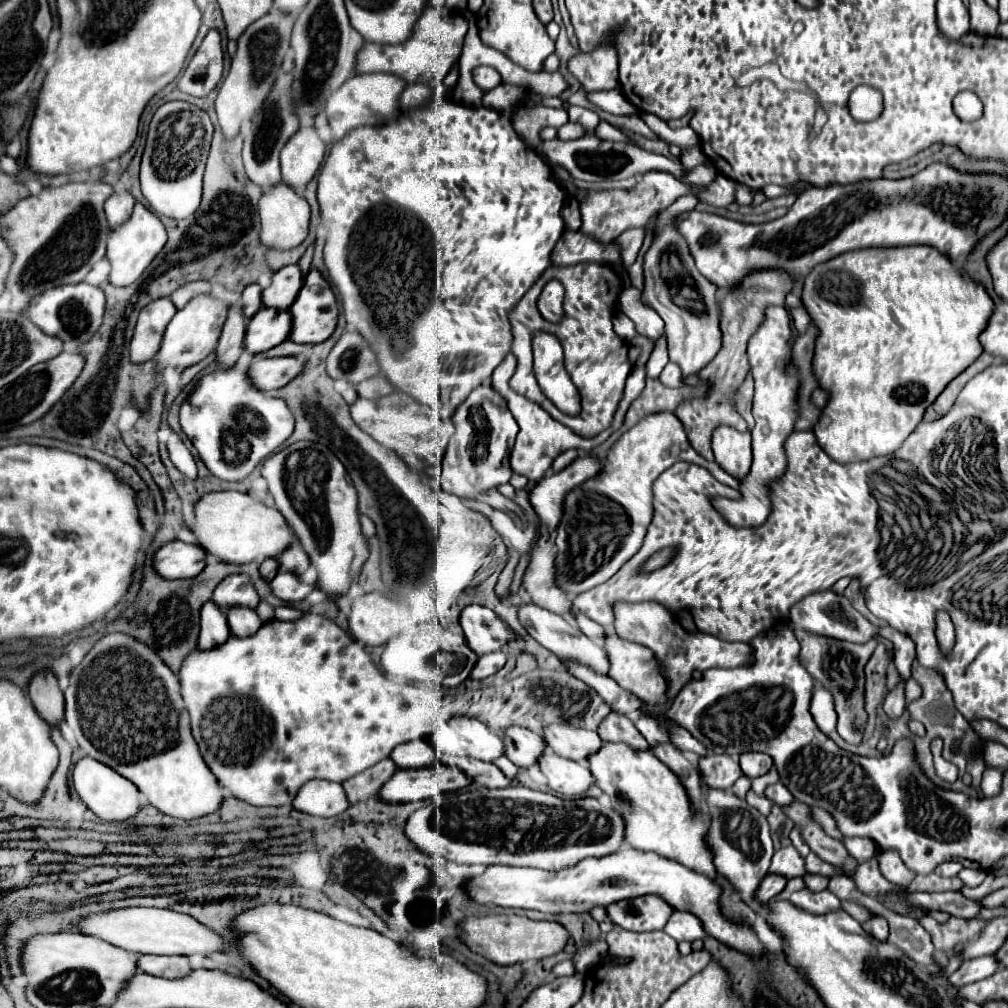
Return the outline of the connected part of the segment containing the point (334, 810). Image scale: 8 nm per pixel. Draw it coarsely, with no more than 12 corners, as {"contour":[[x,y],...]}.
{"contour":[[309,781],[293,799],[297,811],[337,817],[351,807],[343,787]]}

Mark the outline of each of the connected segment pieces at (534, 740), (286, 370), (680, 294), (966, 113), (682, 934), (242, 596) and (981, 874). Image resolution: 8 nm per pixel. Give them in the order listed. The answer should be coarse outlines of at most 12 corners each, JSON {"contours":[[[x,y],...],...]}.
{"contours":[[[523,727],[505,731],[505,755],[535,767],[547,741]],[[259,357],[247,379],[261,393],[287,385],[303,369],[295,357]],[[703,185],[661,213],[643,301],[665,321],[683,377],[719,353],[717,285],[671,225]],[[971,91],[953,99],[955,114],[963,121],[975,121],[983,105]],[[675,911],[665,933],[689,943],[707,937],[699,917]],[[229,575],[211,601],[223,613],[235,605],[257,609],[247,575]],[[963,869],[959,877],[967,887],[977,887],[987,877],[979,869]]]}

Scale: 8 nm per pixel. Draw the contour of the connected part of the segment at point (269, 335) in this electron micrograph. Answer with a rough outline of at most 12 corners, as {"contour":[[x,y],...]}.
{"contour":[[263,307],[249,323],[245,351],[259,355],[289,337],[291,315]]}

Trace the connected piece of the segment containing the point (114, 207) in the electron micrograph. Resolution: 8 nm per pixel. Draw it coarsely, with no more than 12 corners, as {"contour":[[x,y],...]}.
{"contour":[[115,191],[105,201],[109,227],[121,225],[133,211],[129,191]]}

